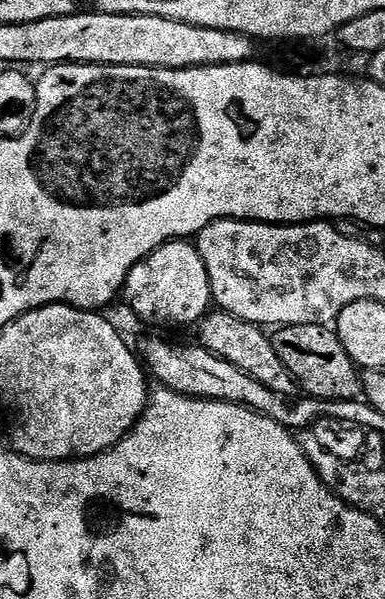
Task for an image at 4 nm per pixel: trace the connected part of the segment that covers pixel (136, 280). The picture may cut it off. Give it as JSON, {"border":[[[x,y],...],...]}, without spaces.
{"border":[[[188,240],[167,242],[160,246],[151,256],[143,258],[128,274],[124,281],[122,291],[123,301],[128,301],[128,306],[140,318],[148,322],[169,322],[172,326],[195,327],[205,314],[213,309],[212,289],[210,276],[206,272],[206,264],[197,252],[195,245]]]}

